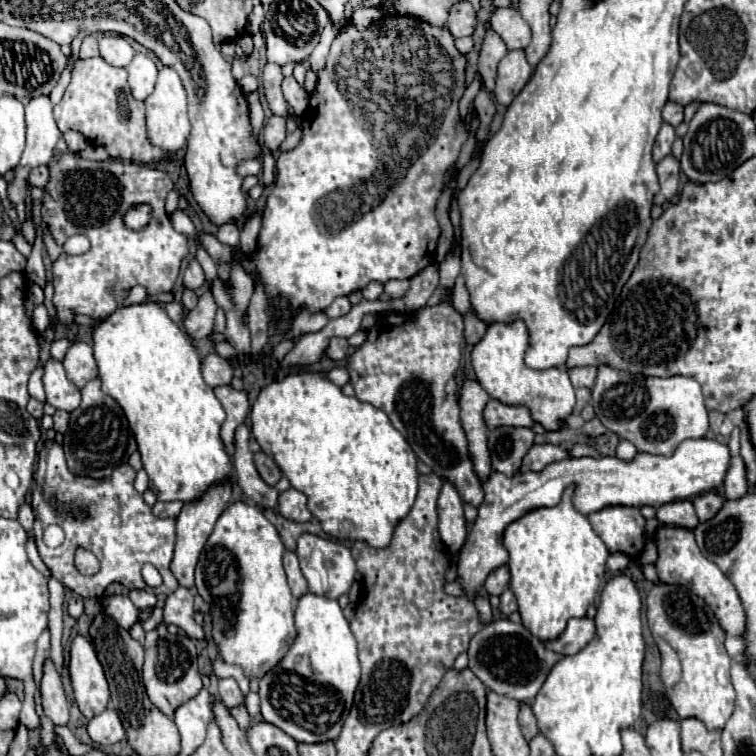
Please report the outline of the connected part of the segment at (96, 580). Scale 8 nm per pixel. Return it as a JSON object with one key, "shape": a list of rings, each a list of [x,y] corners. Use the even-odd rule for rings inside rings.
{"shape":[[[45,441],[45,447],[39,453],[37,471],[31,485],[31,507],[35,513],[35,543],[41,559],[51,569],[53,577],[81,597],[99,597],[111,583],[121,583],[127,589],[143,589],[149,593],[171,595],[179,583],[173,577],[169,565],[173,559],[175,547],[175,519],[159,519],[153,515],[153,509],[143,501],[133,487],[135,469],[125,463],[119,465],[111,477],[91,479],[77,477],[65,465],[63,449],[55,441]],[[47,525],[59,525],[65,531],[65,541],[57,549],[49,549],[43,543],[43,531]],[[77,549],[87,549],[95,553],[101,563],[97,575],[85,577],[75,565],[73,557]],[[143,563],[151,563],[163,577],[161,587],[147,587],[141,579]]]}

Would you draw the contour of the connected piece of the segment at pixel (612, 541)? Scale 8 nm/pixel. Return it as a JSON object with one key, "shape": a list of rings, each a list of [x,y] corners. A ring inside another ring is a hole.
{"shape":[[[611,505],[591,513],[589,521],[611,553],[621,551],[629,557],[643,553],[645,519],[641,517],[637,507]]]}

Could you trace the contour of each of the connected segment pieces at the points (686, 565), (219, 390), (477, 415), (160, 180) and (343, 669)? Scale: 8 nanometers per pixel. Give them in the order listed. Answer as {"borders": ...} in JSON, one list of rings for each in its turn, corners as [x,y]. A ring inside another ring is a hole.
{"borders":[[[[659,525],[657,533],[655,533],[655,543],[657,543],[657,561],[655,561],[655,569],[657,569],[657,577],[661,583],[677,583],[677,585],[685,585],[689,591],[697,593],[701,599],[707,601],[707,605],[711,605],[715,617],[719,619],[721,627],[727,633],[727,641],[725,641],[725,649],[731,655],[731,659],[735,661],[745,661],[743,659],[743,633],[745,633],[745,611],[743,605],[739,601],[739,595],[735,591],[735,587],[731,585],[731,581],[721,573],[721,569],[705,559],[695,543],[695,537],[689,529],[683,527],[665,527]]],[[[221,385],[221,387],[215,387],[215,397],[221,401],[221,405],[227,413],[227,419],[221,425],[221,439],[223,439],[225,451],[229,453],[229,457],[233,457],[233,453],[235,453],[235,431],[245,421],[249,407],[251,407],[249,399],[247,399],[247,391],[245,389],[237,391],[231,385]]],[[[465,379],[459,391],[459,409],[461,409],[461,425],[467,433],[471,461],[475,465],[475,473],[481,481],[485,481],[491,473],[491,459],[487,449],[487,431],[485,417],[481,417],[485,405],[489,403],[489,395],[475,379]]],[[[59,155],[53,157],[49,163],[51,179],[45,187],[43,197],[43,223],[49,225],[57,245],[63,245],[69,237],[81,233],[89,239],[91,249],[83,255],[67,255],[61,253],[57,261],[53,261],[53,305],[57,309],[59,321],[71,325],[73,313],[83,313],[87,317],[99,319],[107,317],[115,307],[119,307],[127,293],[135,285],[147,287],[149,295],[157,295],[163,291],[171,291],[175,279],[179,275],[181,261],[189,253],[189,237],[177,233],[165,213],[165,197],[173,189],[173,181],[167,173],[159,169],[151,169],[139,163],[123,163],[123,161],[85,161],[77,159],[75,155]],[[133,203],[149,203],[153,209],[153,219],[143,231],[129,231],[123,225],[123,215],[129,205]]],[[[305,593],[295,607],[297,637],[289,653],[259,679],[261,715],[297,743],[335,741],[359,685],[357,641],[335,599]]]]}

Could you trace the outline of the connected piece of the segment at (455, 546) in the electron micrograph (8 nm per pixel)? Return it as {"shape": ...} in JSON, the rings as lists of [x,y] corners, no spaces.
{"shape":[[[449,481],[443,483],[443,489],[441,489],[441,495],[437,501],[437,509],[439,509],[441,541],[445,543],[445,547],[451,553],[457,553],[461,549],[461,545],[465,543],[467,523],[465,523],[465,515],[463,515],[461,497]]]}

